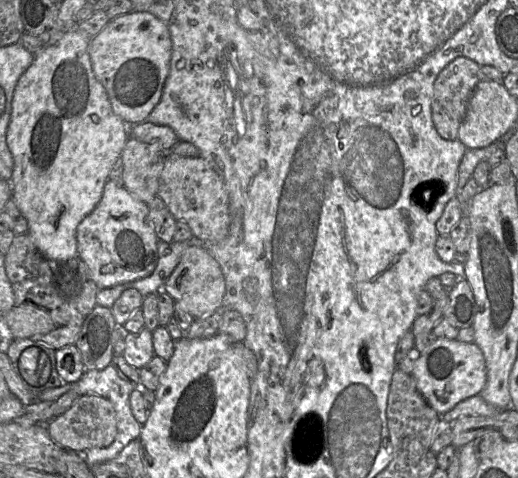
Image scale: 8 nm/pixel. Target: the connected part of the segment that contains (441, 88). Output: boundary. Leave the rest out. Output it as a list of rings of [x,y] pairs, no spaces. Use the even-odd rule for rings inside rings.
[[[458,57],[437,76],[431,100],[432,121],[437,133],[445,140],[456,140],[459,127],[466,115],[469,99],[479,83],[480,66],[471,59]]]

